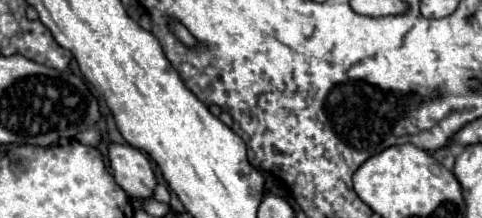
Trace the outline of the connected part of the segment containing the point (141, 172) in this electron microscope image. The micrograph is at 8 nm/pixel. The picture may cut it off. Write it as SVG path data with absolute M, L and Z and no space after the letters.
M108 143L108 161L116 183L130 195L150 199L156 185L156 177L148 157L130 145Z

